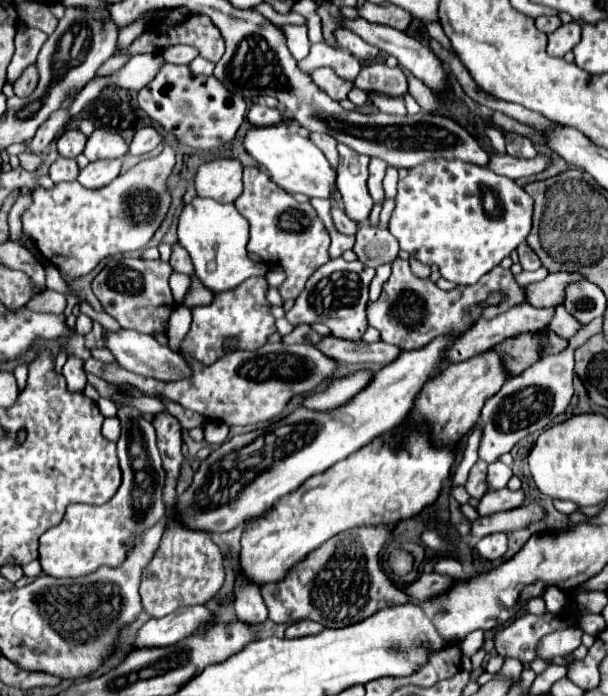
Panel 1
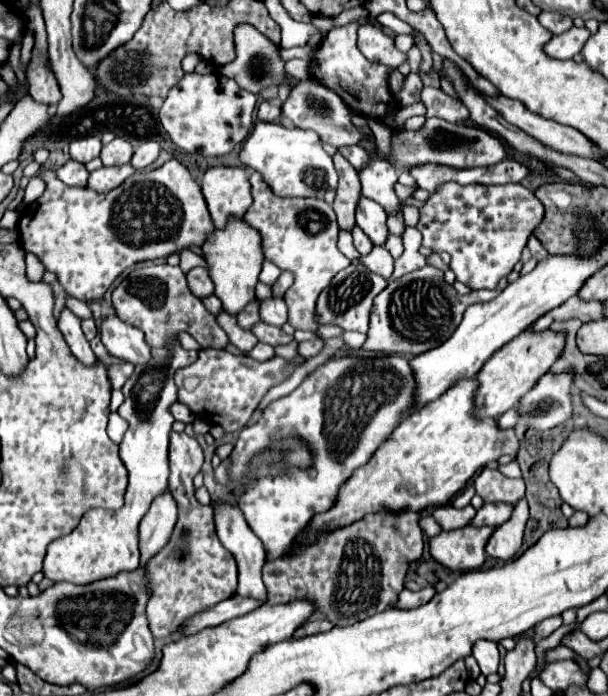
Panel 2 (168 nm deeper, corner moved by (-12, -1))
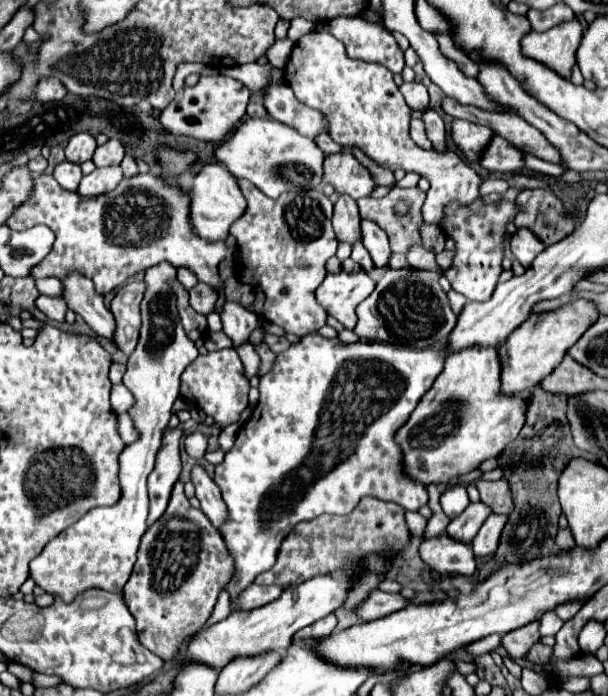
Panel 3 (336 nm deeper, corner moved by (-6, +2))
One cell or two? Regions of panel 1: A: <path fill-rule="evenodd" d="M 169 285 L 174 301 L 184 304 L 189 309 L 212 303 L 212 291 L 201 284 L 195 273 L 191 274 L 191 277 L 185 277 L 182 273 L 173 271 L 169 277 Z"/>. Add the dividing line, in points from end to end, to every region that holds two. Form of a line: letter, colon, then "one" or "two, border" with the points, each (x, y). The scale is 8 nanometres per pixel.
A: two, border (190, 277), (189, 286), (182, 298), (182, 302)

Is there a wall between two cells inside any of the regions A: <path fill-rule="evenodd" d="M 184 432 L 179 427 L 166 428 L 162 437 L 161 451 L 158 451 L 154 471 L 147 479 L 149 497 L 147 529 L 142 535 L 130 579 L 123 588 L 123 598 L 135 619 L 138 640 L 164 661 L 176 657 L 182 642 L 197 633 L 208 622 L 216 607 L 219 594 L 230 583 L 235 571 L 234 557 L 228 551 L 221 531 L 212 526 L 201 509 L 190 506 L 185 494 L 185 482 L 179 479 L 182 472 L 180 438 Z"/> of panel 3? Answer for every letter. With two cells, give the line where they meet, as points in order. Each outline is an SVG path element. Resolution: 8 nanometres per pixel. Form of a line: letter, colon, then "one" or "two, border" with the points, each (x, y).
A: two, border (179, 479), (173, 484), (165, 510), (153, 524), (147, 527)

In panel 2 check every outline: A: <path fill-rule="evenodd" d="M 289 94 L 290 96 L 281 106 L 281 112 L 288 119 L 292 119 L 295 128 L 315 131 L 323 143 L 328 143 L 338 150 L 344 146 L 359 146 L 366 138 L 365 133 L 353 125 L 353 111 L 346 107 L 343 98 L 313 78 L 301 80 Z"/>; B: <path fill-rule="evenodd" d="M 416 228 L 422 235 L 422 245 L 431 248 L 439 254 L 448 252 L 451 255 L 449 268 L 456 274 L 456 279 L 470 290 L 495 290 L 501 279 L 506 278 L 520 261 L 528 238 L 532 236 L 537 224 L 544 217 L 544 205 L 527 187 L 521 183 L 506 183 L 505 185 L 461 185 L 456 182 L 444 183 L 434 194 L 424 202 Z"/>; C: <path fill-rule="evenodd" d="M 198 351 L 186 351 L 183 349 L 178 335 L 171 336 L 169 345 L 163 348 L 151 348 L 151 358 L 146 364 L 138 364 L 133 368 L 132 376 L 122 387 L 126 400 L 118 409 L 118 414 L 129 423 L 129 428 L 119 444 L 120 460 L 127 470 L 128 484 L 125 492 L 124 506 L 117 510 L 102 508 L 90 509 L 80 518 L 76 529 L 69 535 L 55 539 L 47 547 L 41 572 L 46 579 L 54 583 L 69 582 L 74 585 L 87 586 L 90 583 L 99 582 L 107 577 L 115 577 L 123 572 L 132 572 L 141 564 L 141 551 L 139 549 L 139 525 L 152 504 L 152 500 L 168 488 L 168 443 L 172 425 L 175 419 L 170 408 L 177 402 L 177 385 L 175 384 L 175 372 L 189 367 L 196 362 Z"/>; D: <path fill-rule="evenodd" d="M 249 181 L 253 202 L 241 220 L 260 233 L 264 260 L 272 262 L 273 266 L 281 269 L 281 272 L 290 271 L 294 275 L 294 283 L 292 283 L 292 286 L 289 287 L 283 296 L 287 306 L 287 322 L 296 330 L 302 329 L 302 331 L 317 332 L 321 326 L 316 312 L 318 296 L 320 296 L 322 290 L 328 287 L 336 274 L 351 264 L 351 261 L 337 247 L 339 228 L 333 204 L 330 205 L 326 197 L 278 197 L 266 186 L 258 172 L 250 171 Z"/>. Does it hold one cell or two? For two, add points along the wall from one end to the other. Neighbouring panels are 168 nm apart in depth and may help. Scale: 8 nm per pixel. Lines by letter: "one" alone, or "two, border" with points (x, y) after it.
A: one
B: one
C: one
D: one

